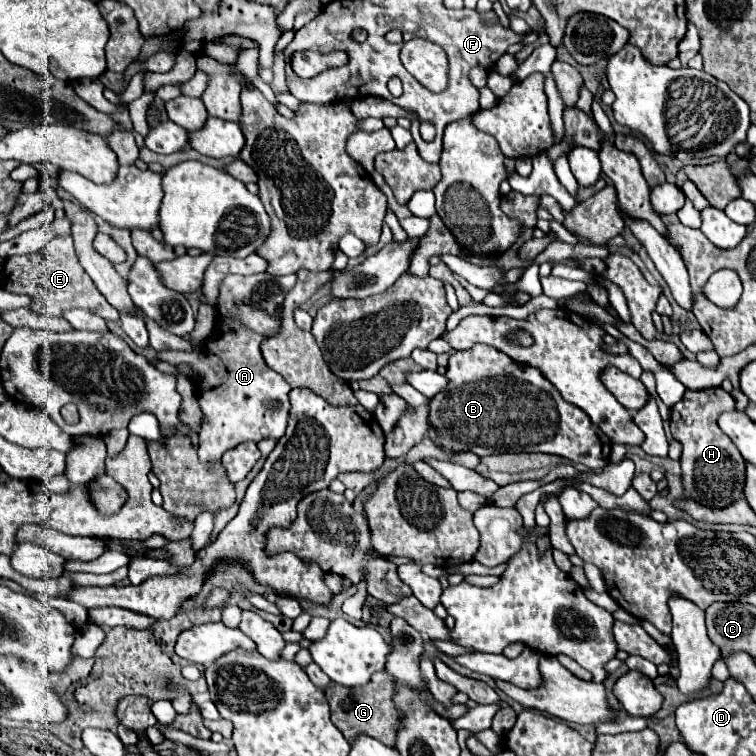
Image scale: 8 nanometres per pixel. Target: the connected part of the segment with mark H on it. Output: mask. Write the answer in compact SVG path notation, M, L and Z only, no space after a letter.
M719 388L707 390L687 390L683 400L671 408L671 434L683 446L681 454L681 482L685 496L701 506L725 508L737 500L743 500L745 486L745 458L739 454L737 446L717 424L723 412L735 408L735 400L729 392Z

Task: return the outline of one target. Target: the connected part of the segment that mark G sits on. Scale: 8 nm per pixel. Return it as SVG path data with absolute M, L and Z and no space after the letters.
M385 670L377 672L373 676L373 680L367 686L363 686L363 690L359 690L359 692L351 690L351 688L343 688L343 686L331 686L329 690L325 690L325 696L331 706L331 722L343 732L343 736L347 740L351 740L353 734L367 734L389 746L395 744L397 710L391 702L393 678Z

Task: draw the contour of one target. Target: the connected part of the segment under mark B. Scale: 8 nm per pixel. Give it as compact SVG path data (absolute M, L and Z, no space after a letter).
M475 344L469 350L453 352L447 366L447 390L431 400L429 424L439 426L439 442L447 442L451 450L471 450L479 456L501 454L501 452L547 452L559 454L573 462L585 464L587 468L603 468L609 462L611 442L599 432L599 428L587 418L581 408L575 404L563 402L563 396L555 386L539 372L535 366L525 366L509 358L505 352Z

